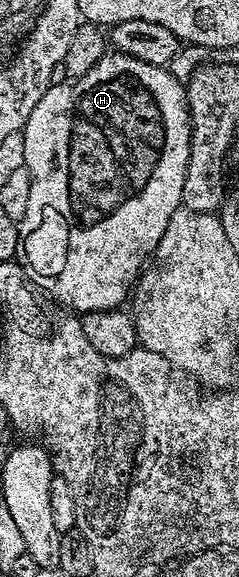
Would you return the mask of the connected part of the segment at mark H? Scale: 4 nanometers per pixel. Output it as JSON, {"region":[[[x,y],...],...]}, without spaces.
{"region":[[[117,50],[107,51],[105,56],[102,56],[96,66],[92,66],[92,70],[88,70],[88,74],[71,79],[65,84],[51,84],[50,88],[44,94],[44,98],[40,98],[40,102],[36,102],[36,106],[32,110],[32,114],[28,114],[28,122],[24,125],[21,131],[24,138],[24,167],[28,170],[28,174],[32,178],[32,195],[28,198],[30,205],[28,206],[28,214],[24,214],[24,218],[17,221],[18,226],[18,243],[20,245],[21,259],[26,259],[26,264],[32,271],[38,275],[39,289],[47,288],[50,291],[50,296],[54,299],[55,305],[61,306],[63,309],[69,310],[74,314],[85,314],[87,312],[109,312],[117,309],[119,306],[127,303],[128,297],[131,295],[132,289],[150,257],[154,255],[154,248],[160,242],[160,238],[164,234],[164,226],[168,226],[168,222],[172,218],[172,214],[177,208],[183,207],[182,195],[184,194],[184,178],[188,170],[188,158],[190,157],[190,108],[186,105],[186,90],[183,81],[176,79],[170,73],[169,67],[160,65],[150,65],[146,61],[141,61],[140,58],[132,57],[128,53]]]}

